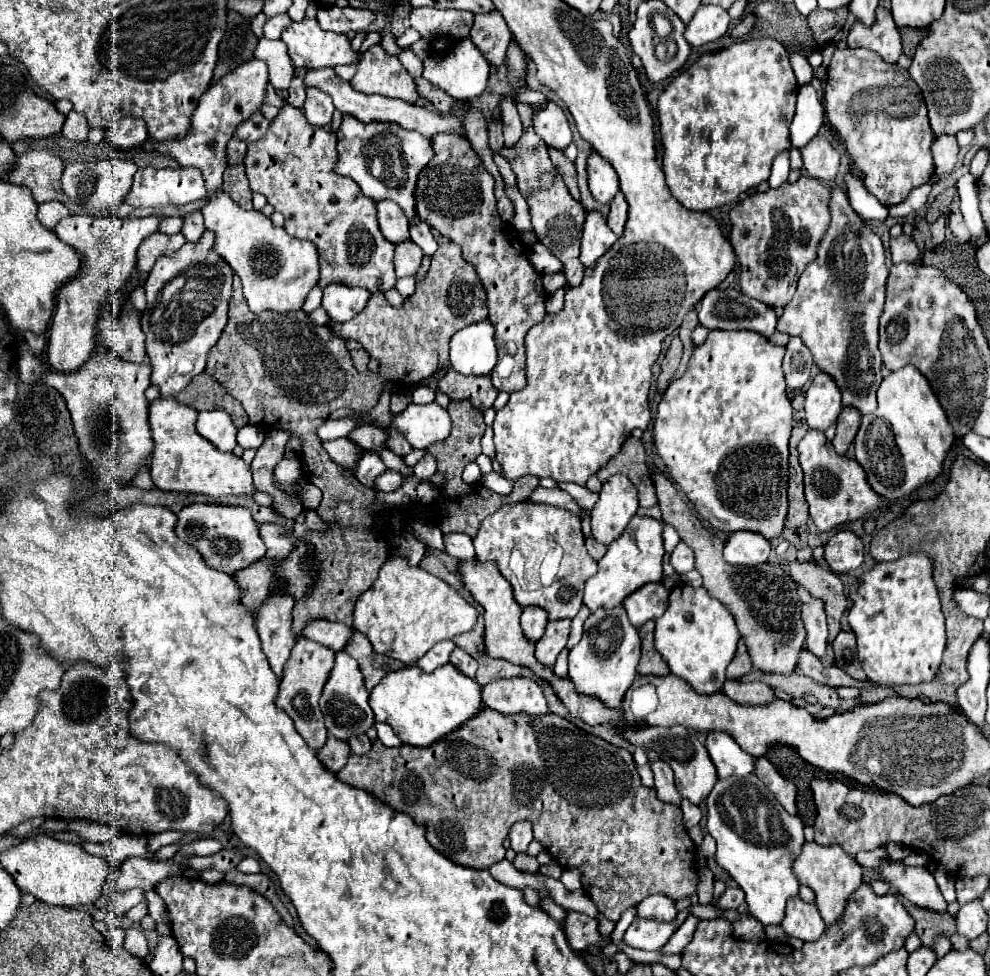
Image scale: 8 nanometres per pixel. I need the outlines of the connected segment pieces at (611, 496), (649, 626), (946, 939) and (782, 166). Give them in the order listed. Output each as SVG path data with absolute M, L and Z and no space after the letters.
M624 474L610 476L600 490L596 506L590 510L592 536L596 542L608 546L612 544L628 526L630 518L636 514L638 498L634 484Z
M646 622L642 628L638 628L638 632L642 638L642 656L638 664L638 674L656 674L656 676L670 674L668 664L654 648L654 622Z
M940 934L940 936L934 936L934 944L932 944L932 950L938 958L946 956L950 950L952 950L952 942L950 942L950 936L948 934Z
M784 152L784 154L778 156L778 160L774 160L774 164L772 164L772 176L768 178L770 188L780 188L780 186L788 180L788 172L790 172L788 152Z

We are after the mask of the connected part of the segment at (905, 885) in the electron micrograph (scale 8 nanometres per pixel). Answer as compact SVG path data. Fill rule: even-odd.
M880 860L870 868L872 874L886 880L906 900L922 908L946 912L946 902L931 872L924 868L910 868L896 860Z

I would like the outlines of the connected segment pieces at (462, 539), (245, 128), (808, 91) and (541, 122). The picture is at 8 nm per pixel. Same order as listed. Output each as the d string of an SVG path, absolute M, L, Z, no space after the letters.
M466 534L444 536L444 546L446 546L446 554L450 554L452 558L456 558L460 562L468 562L468 560L476 558L472 538Z
M256 110L256 112L250 114L250 118L242 120L242 122L236 126L234 138L240 138L240 140L244 140L244 142L248 142L248 144L250 144L250 142L256 142L258 138L262 138L262 134L268 132L268 126L270 126L270 120L268 120L260 110Z
M802 84L798 88L796 116L790 124L790 136L794 140L794 148L806 146L812 140L812 136L816 136L816 130L820 130L822 124L824 124L822 102L818 100L812 84Z
M548 102L542 110L538 110L534 114L532 126L534 126L534 132L550 148L564 150L572 142L572 132L570 132L568 120L566 120L562 108L558 104L554 104L554 102Z

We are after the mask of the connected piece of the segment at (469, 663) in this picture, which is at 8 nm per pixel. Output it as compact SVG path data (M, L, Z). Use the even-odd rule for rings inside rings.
M454 648L454 652L450 654L450 664L454 664L462 674L466 674L468 678L476 678L476 662L474 662L474 658L468 654L468 652L464 652L462 648Z

